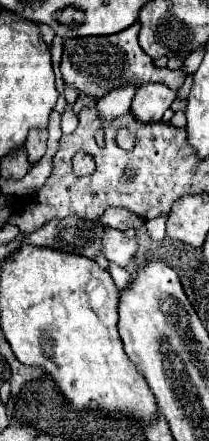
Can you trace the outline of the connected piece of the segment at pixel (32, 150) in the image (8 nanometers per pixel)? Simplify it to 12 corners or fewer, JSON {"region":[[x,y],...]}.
{"region":[[29,131],[25,151],[31,165],[45,155],[47,131]]}

